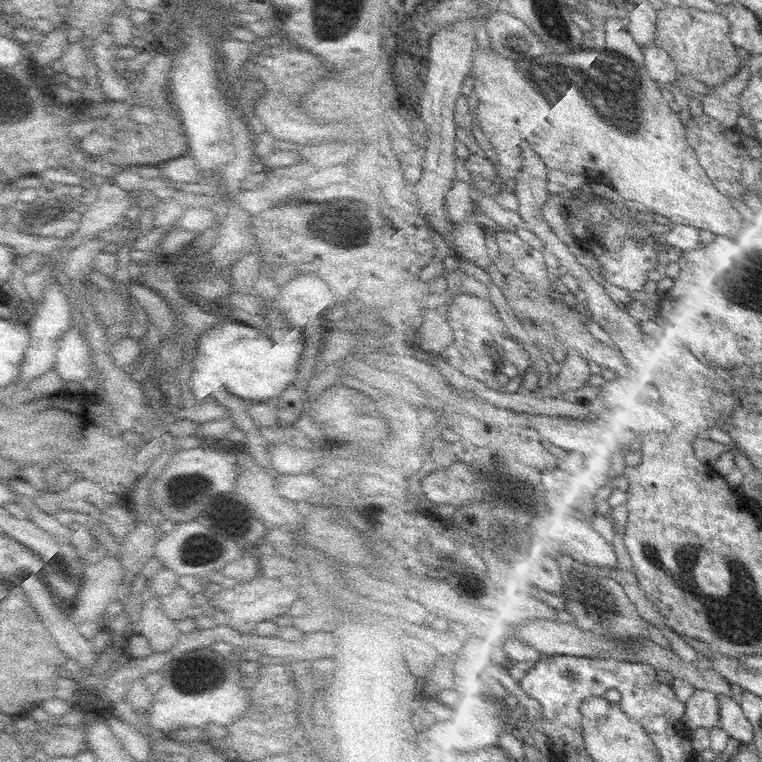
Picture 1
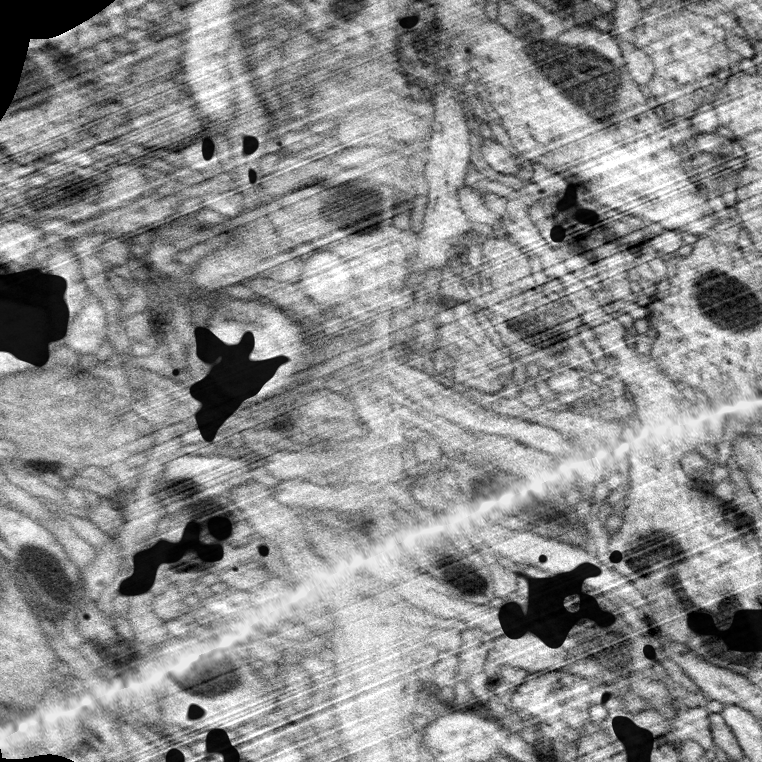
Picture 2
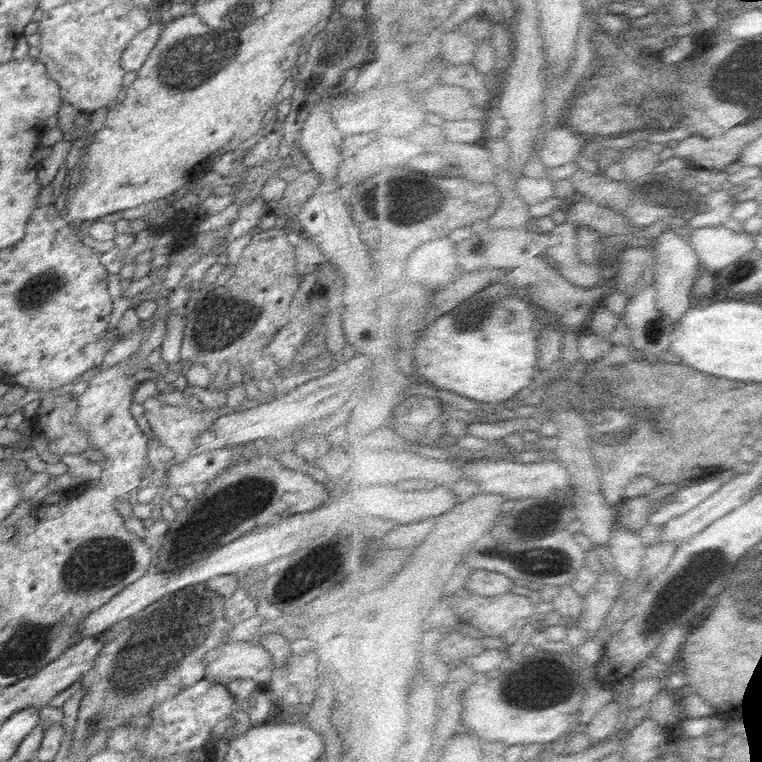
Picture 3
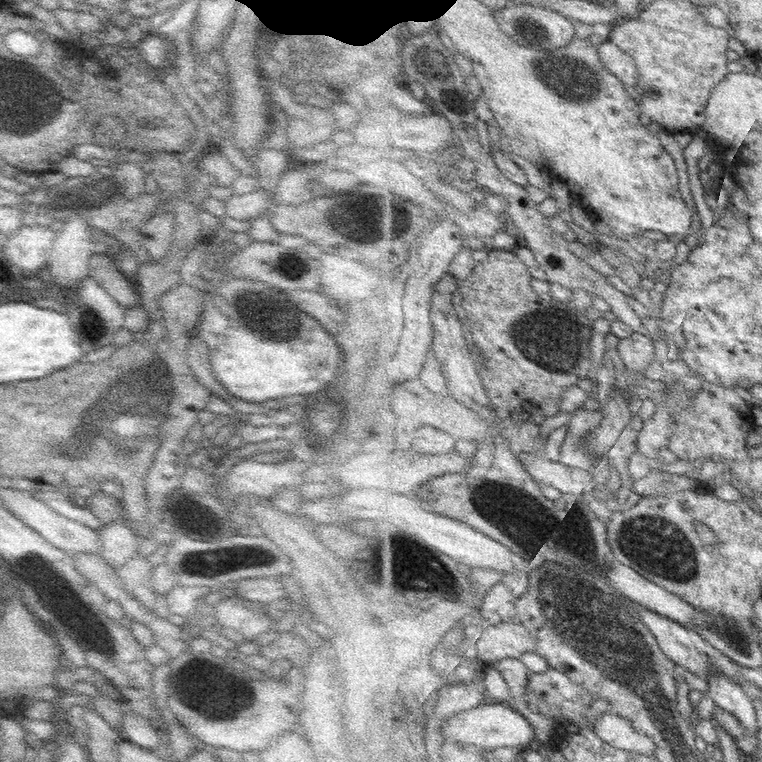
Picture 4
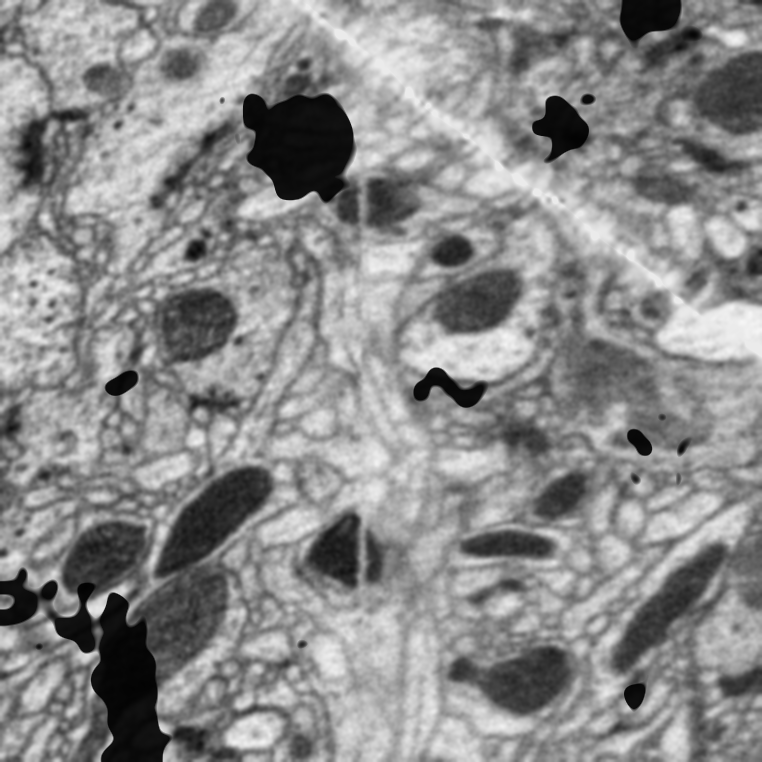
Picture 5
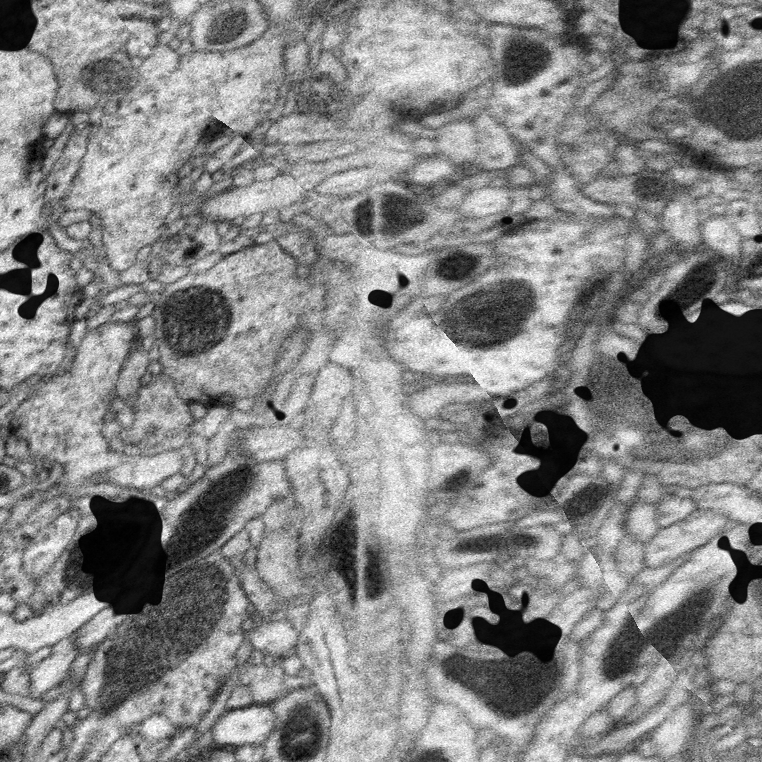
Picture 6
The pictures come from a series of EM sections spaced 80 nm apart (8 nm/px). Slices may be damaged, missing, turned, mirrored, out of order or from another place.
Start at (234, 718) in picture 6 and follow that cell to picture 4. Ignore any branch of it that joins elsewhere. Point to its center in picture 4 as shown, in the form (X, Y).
(491, 726)

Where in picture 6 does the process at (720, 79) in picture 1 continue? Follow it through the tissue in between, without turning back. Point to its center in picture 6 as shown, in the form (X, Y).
(82, 37)

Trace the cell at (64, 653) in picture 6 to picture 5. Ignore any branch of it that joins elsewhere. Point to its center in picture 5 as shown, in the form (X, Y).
(37, 695)

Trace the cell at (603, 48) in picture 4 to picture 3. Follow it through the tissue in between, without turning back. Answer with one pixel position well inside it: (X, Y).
(134, 54)

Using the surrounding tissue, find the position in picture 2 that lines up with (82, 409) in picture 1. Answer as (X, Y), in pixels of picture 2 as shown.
(93, 392)

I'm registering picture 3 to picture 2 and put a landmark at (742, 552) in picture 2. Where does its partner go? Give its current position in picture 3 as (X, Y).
(11, 563)

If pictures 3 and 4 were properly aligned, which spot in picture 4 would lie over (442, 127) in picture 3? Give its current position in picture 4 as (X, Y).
(327, 146)

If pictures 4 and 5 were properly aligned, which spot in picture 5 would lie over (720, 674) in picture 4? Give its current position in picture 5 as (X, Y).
(41, 681)

